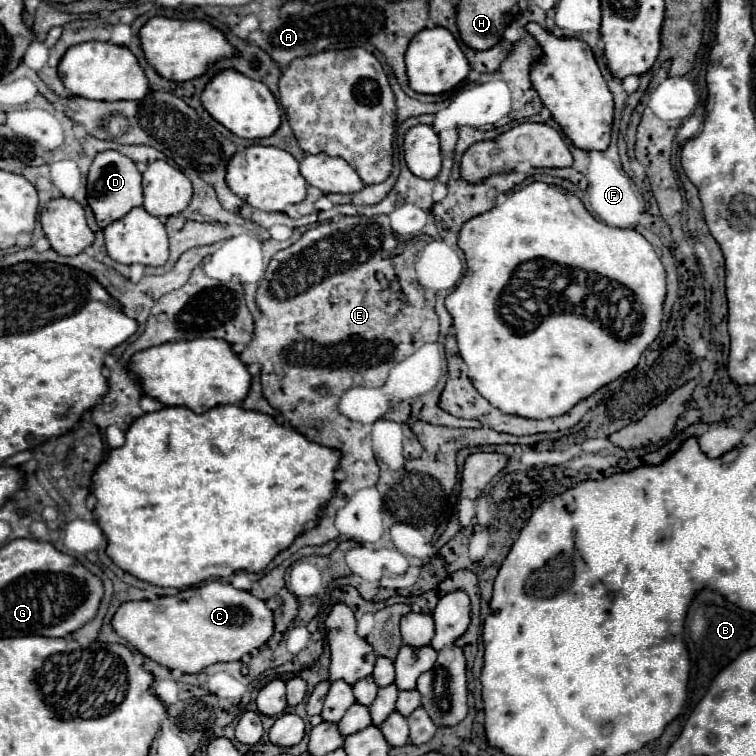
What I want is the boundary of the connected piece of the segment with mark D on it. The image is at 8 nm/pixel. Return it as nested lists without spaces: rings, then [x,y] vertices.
[[[116,150],[100,152],[88,172],[88,204],[92,206],[100,228],[120,220],[132,208],[142,206],[142,174],[138,172],[136,164]]]

